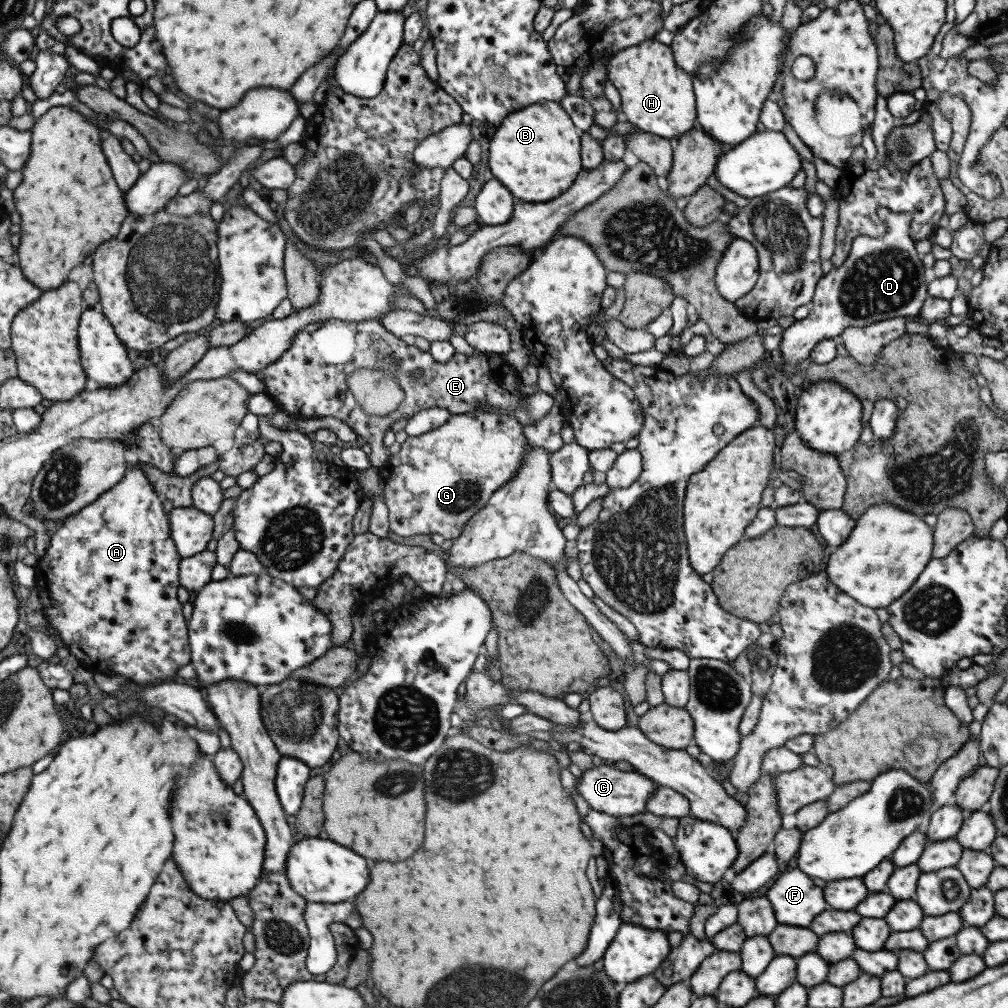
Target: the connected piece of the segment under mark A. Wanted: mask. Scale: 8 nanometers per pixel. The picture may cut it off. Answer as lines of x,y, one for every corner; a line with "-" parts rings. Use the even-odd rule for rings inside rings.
134,461
134,466
127,468
123,479
118,484
108,489
87,507
75,512
75,515
67,516
57,532
54,532
48,539
50,540
49,547
34,565
36,569
35,587
38,590
45,618
50,619
52,627
60,635
65,648
78,659
79,666
83,666
86,670
91,670
95,674
111,677
123,676
138,685
174,681
174,678
177,678
178,668
191,663
191,649
188,642
187,622
183,616
183,604
178,601
176,596
180,584
179,564
181,556
171,537
169,518
164,513
162,496
152,486
151,481
144,474
144,470
138,466
138,462
135,464

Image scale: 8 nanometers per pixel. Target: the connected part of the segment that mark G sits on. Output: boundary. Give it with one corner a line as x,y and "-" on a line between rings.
479,410
454,414
438,428
426,434
410,436
401,444
401,450
390,455
379,468
386,506
389,529
398,536
414,534
440,534
445,539
460,536
466,523
486,506
492,493
502,487
519,471
519,466
530,448
516,417
490,414

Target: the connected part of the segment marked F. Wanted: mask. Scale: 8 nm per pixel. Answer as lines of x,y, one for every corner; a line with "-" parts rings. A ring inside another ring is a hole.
797,868
786,871
778,877
774,885
766,892
766,896
772,903
778,923
793,927
809,928
816,916
827,910
828,906
830,906
826,900
824,900
825,897
822,889
823,888
814,885
811,876
804,874
804,872

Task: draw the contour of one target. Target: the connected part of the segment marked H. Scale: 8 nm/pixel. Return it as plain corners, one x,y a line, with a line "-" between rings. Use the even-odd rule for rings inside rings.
652,38
619,50
607,62
606,78
620,93
622,118
642,131
665,139
679,139
696,127
693,75
675,63
670,45

